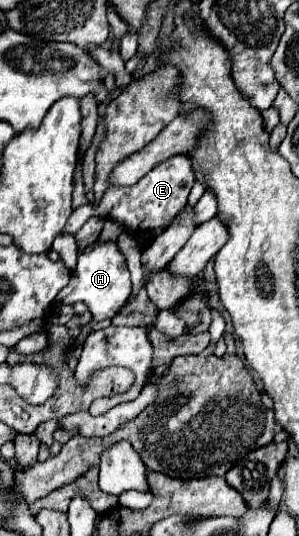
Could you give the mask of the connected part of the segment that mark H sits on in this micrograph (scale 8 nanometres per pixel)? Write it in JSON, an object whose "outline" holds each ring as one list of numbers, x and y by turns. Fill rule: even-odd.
{"outline":[[98,243,88,255,86,253,78,255,78,265,72,271,72,279,60,291,56,301,66,305,70,305,72,301,84,301,88,305,88,311,92,313,92,323,96,325,104,319,116,317,120,309,128,303,130,293,132,293,130,271,126,269,126,261,118,251,116,243]]}

